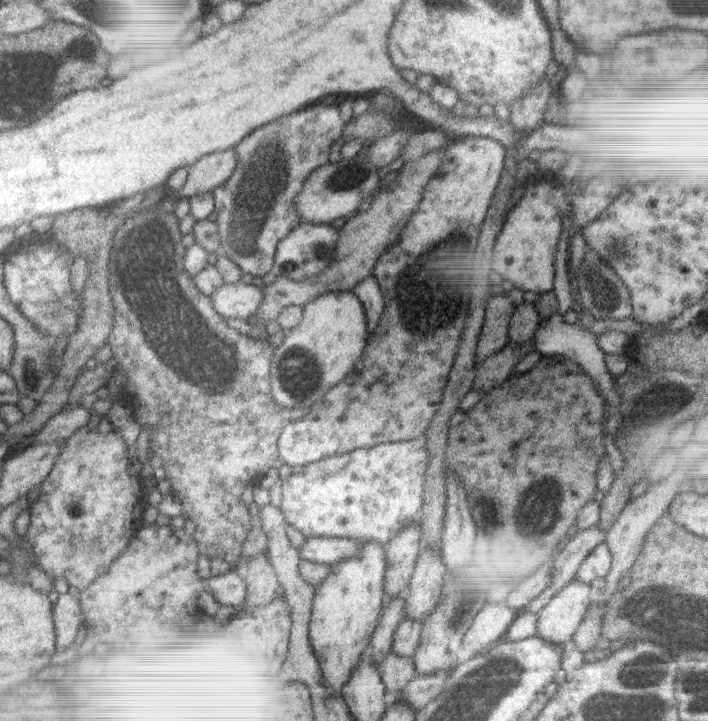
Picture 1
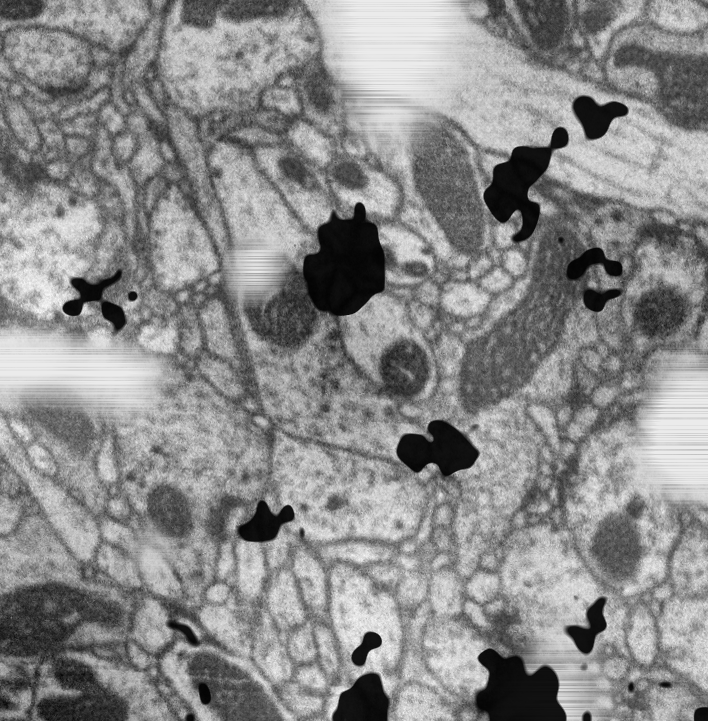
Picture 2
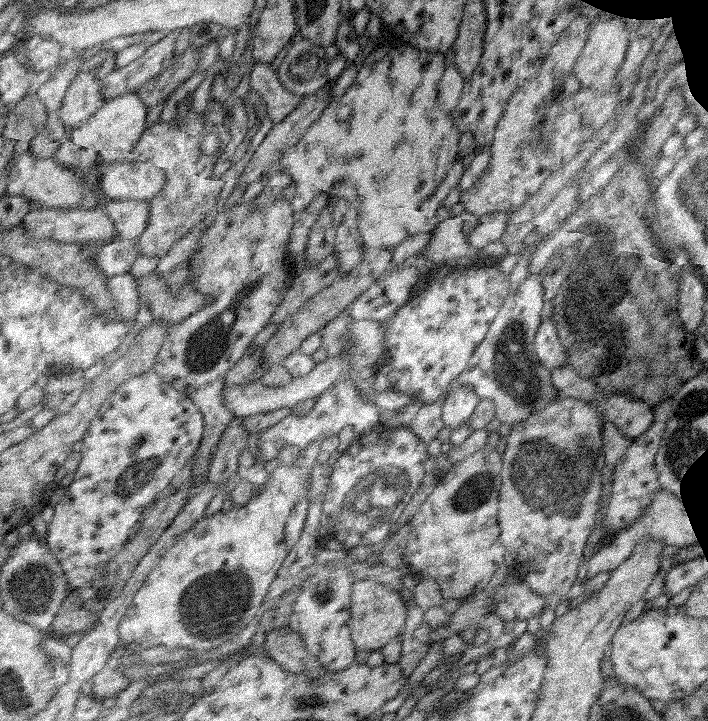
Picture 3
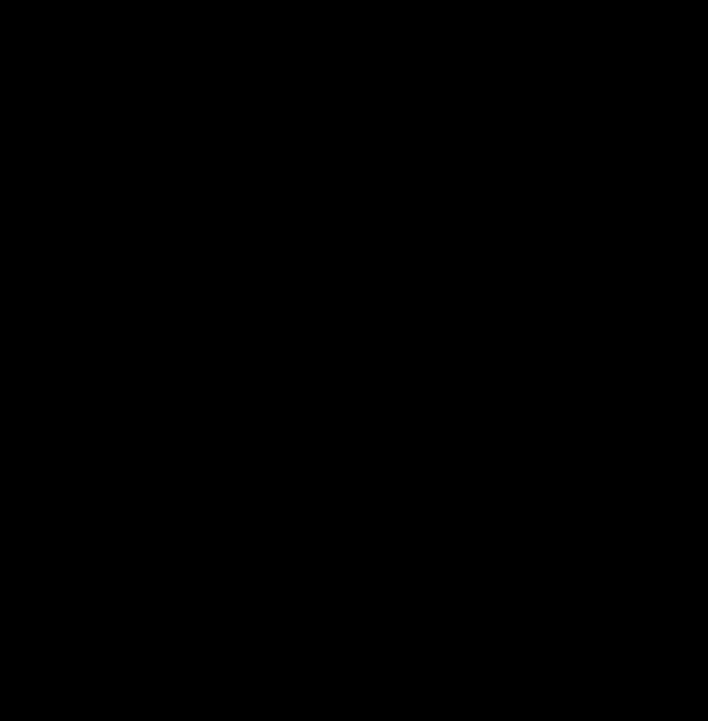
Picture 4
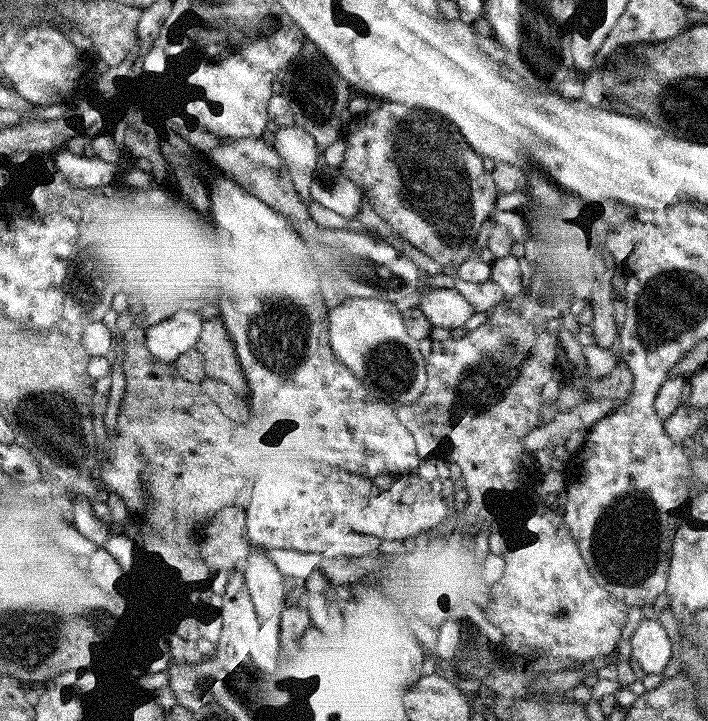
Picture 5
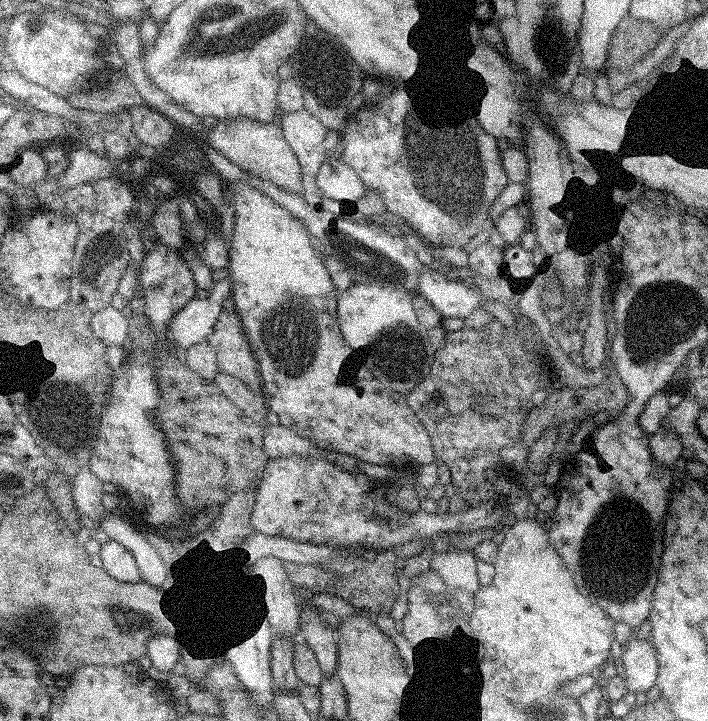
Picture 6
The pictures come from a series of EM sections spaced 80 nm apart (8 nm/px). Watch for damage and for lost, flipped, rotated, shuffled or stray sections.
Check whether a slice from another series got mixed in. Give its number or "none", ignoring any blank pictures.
3

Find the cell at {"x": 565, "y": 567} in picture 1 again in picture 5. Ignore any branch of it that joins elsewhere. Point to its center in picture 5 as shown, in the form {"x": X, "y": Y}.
{"x": 86, "y": 521}

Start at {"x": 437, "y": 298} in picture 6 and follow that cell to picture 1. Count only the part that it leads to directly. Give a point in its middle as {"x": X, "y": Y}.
{"x": 240, "y": 300}

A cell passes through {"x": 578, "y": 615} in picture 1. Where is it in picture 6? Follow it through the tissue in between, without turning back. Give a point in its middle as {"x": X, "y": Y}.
{"x": 164, "y": 650}

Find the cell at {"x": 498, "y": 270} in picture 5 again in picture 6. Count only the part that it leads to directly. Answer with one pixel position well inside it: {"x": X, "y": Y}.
{"x": 519, "y": 264}

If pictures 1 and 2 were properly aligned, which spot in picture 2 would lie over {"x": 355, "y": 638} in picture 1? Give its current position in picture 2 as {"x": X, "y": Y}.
{"x": 352, "y": 638}

